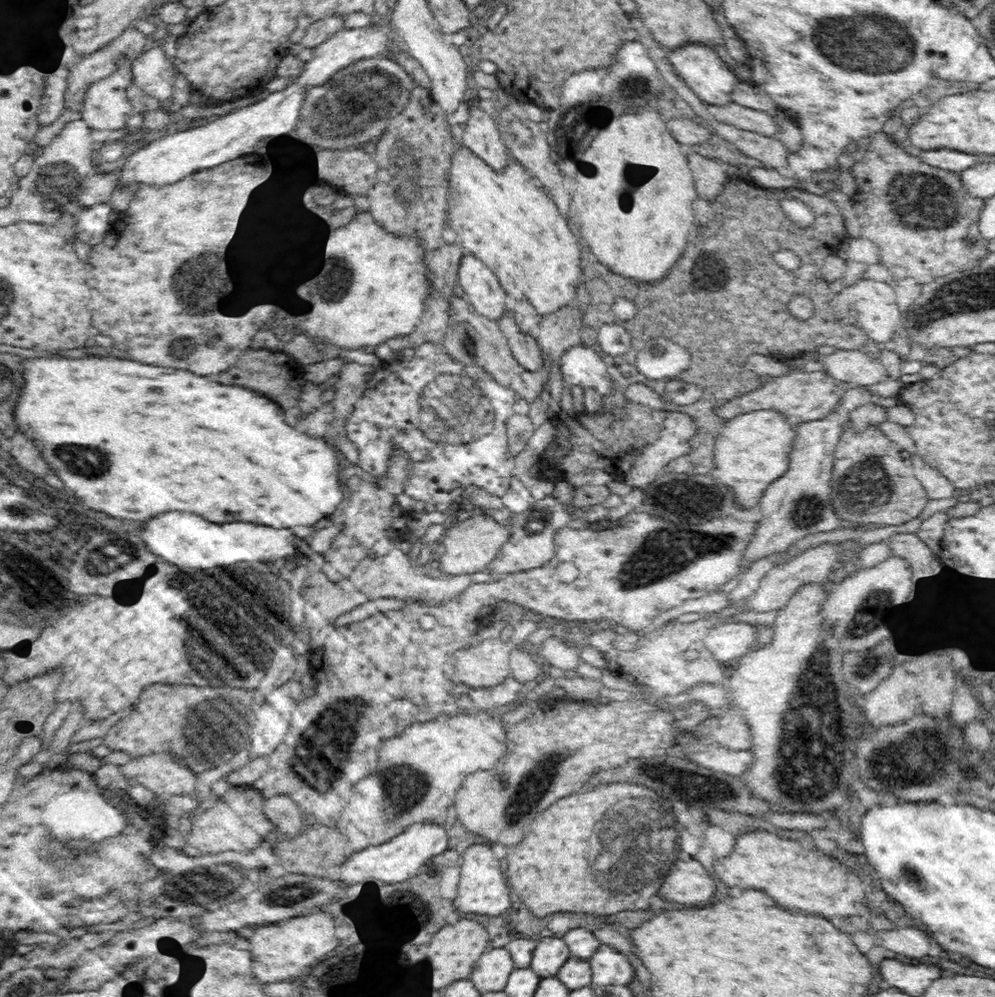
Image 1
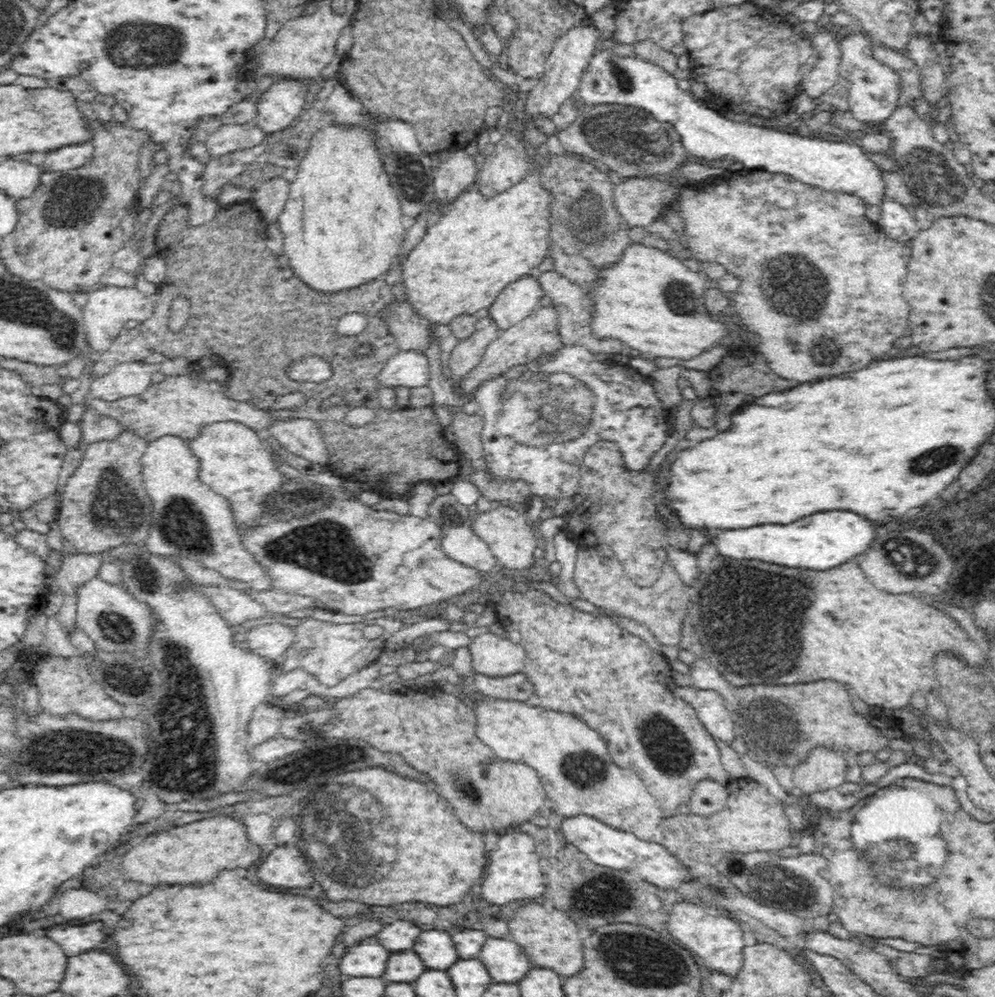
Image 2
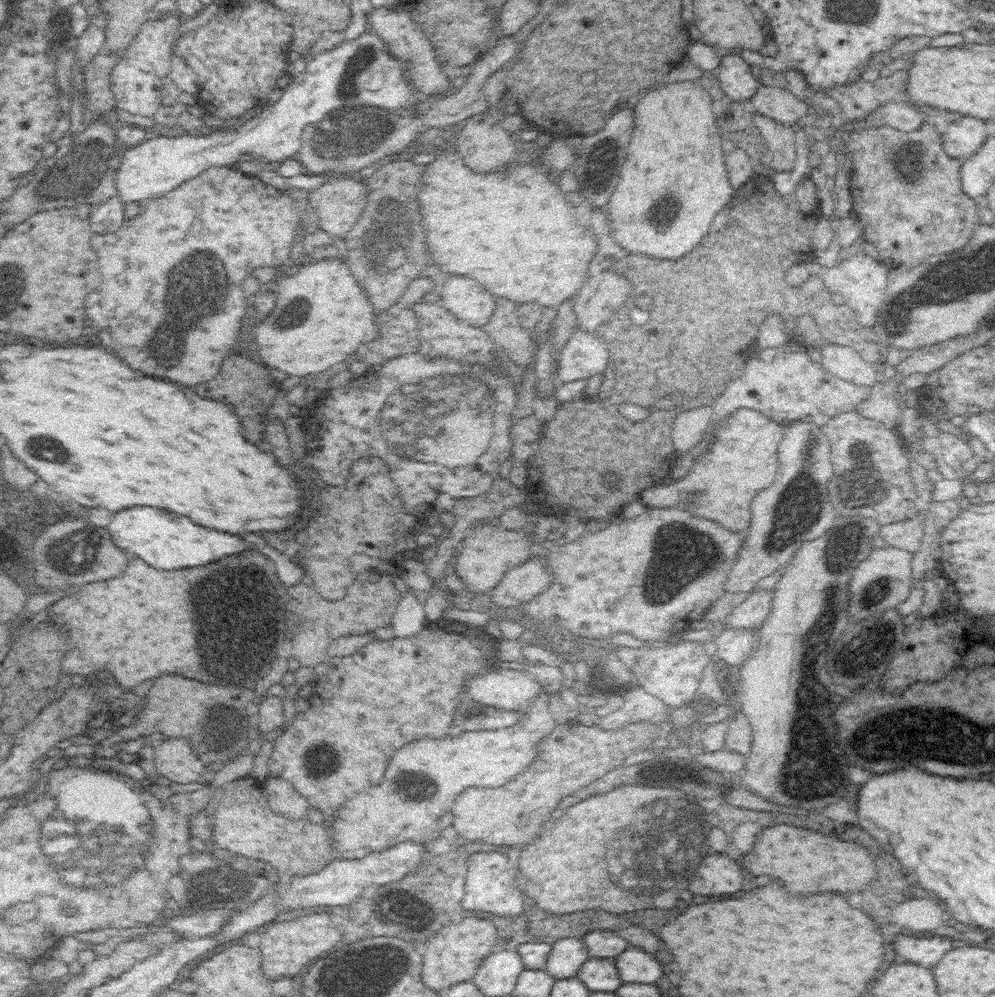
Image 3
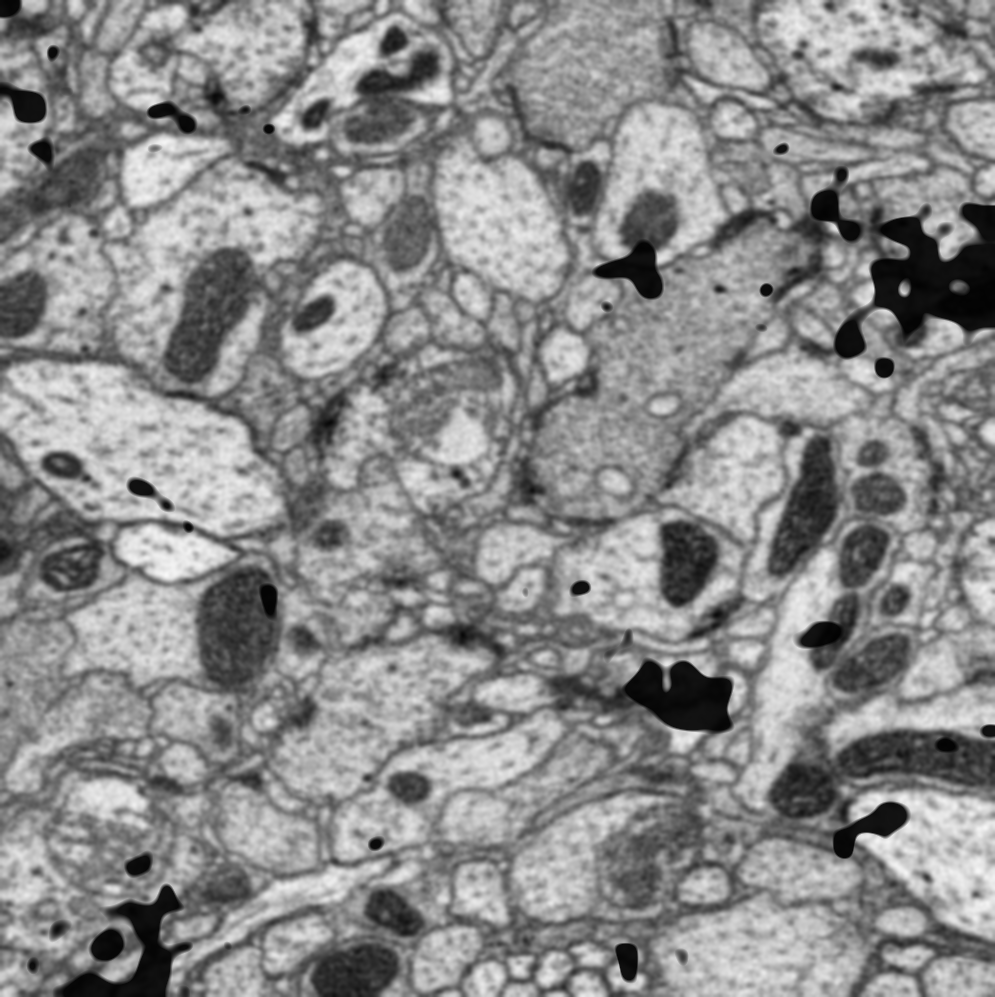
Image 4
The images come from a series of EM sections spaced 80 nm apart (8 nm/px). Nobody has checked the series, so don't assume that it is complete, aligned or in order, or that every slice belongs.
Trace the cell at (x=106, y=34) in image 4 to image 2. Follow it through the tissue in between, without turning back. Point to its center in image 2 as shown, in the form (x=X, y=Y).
(x=886, y=10)

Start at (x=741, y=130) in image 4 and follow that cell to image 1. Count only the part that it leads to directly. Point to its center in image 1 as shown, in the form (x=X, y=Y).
(x=703, y=70)

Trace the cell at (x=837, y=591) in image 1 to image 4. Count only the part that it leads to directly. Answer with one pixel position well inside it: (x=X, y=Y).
(x=900, y=601)

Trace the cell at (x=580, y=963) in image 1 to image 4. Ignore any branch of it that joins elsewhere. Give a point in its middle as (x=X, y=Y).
(x=586, y=986)

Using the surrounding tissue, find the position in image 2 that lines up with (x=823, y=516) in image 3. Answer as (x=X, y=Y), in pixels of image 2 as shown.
(x=157, y=535)

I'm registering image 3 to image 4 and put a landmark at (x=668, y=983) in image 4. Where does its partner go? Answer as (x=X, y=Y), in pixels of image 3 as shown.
(x=684, y=974)

